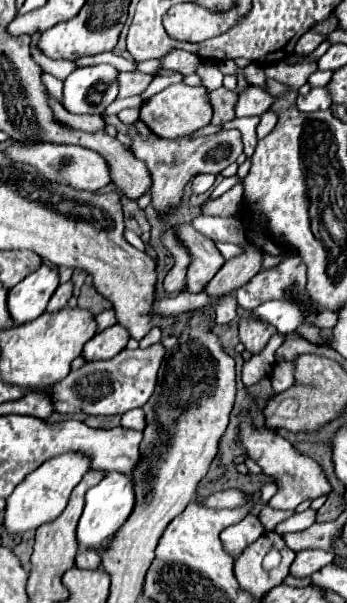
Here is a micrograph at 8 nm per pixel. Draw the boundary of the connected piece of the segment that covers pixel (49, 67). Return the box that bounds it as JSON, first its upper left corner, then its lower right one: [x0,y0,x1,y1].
[32,33,76,79]

